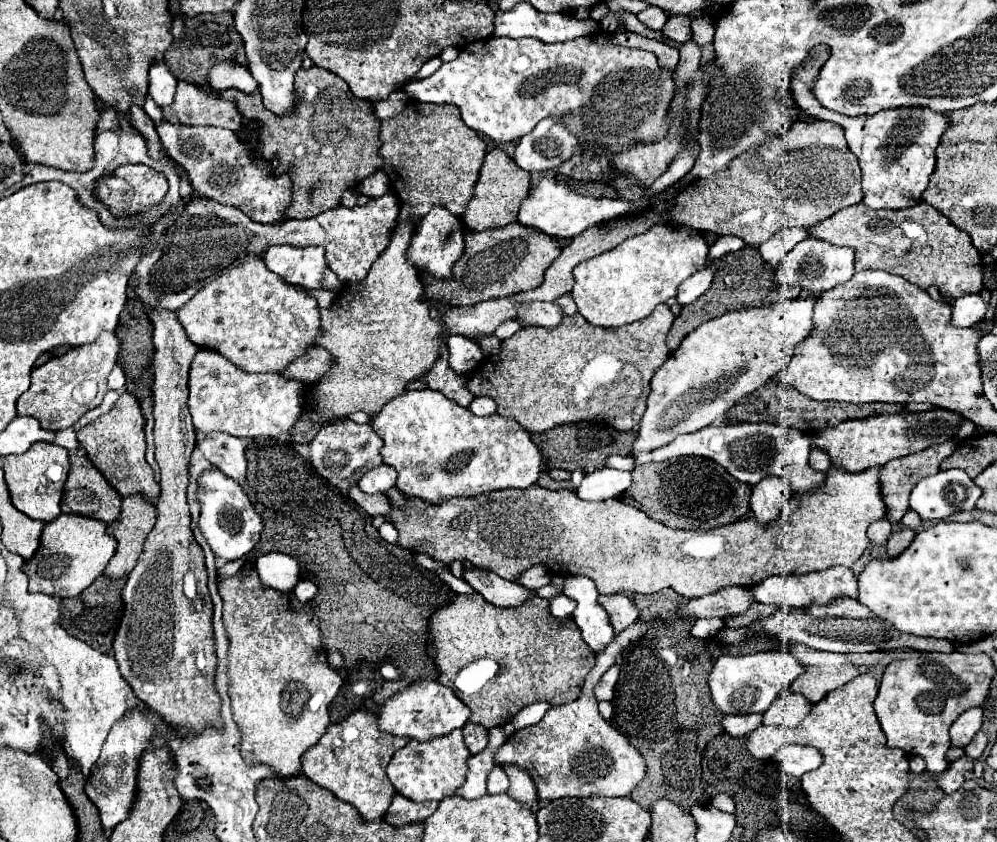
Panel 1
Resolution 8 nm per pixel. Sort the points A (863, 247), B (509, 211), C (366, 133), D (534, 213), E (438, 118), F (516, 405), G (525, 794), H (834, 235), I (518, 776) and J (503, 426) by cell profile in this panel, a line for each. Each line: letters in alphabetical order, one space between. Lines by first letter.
A H
B
C
D
E
F
G I
J

